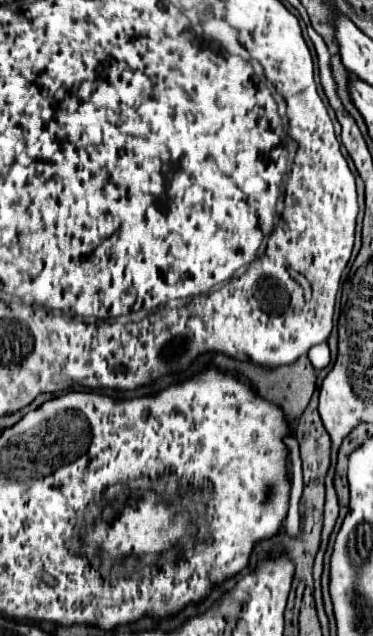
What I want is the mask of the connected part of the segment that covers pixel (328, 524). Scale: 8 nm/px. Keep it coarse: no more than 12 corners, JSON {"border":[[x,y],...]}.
{"border":[[332,473],[326,477],[324,533],[330,535],[338,517],[338,497],[332,485]]}

